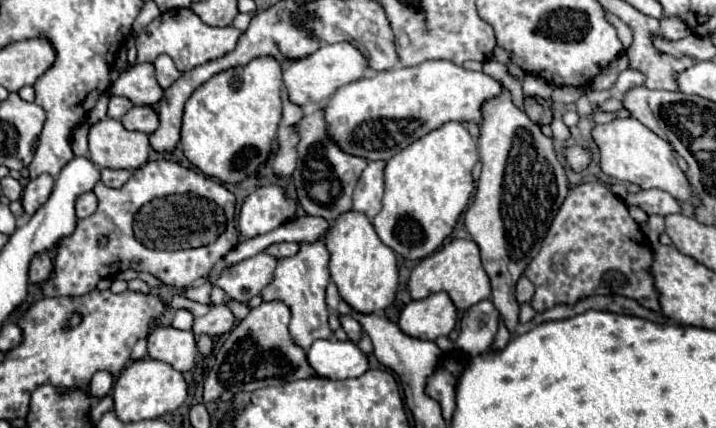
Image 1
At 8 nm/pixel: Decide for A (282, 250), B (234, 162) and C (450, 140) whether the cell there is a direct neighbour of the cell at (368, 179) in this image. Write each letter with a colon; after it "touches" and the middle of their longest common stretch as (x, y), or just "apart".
A: apart
B: apart
C: touches (383, 191)

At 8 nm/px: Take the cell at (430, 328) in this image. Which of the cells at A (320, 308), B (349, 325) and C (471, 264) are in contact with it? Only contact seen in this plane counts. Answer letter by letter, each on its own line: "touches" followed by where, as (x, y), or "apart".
A: apart
B: apart
C: touches (437, 292)

